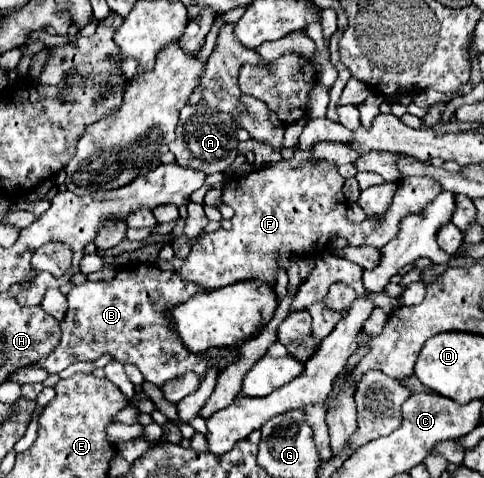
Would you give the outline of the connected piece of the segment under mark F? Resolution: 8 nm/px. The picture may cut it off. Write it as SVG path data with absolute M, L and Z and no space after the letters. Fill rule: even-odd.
M281 160L273 166L259 168L251 174L247 174L245 178L229 178L223 188L223 204L227 204L235 212L231 230L219 228L213 234L201 234L195 240L195 244L191 246L191 252L185 258L185 264L177 274L181 276L181 280L195 282L197 286L201 286L205 290L217 290L217 288L241 282L241 280L261 280L261 282L273 286L277 280L277 270L279 270L277 256L321 254L335 236L345 236L351 246L369 244L369 246L383 248L391 238L395 238L395 232L399 230L399 222L403 216L423 210L433 200L433 196L437 196L441 192L441 184L433 178L427 178L427 176L425 178L421 178L421 176L401 178L399 188L393 196L393 202L387 208L387 212L383 214L383 218L377 218L377 222L375 222L375 218L365 218L361 224L353 224L345 216L347 202L341 192L343 182L345 180L337 172L335 164L323 164L323 162L311 164L311 160L307 160L307 164L303 168L291 168L291 164L287 164L287 160Z

